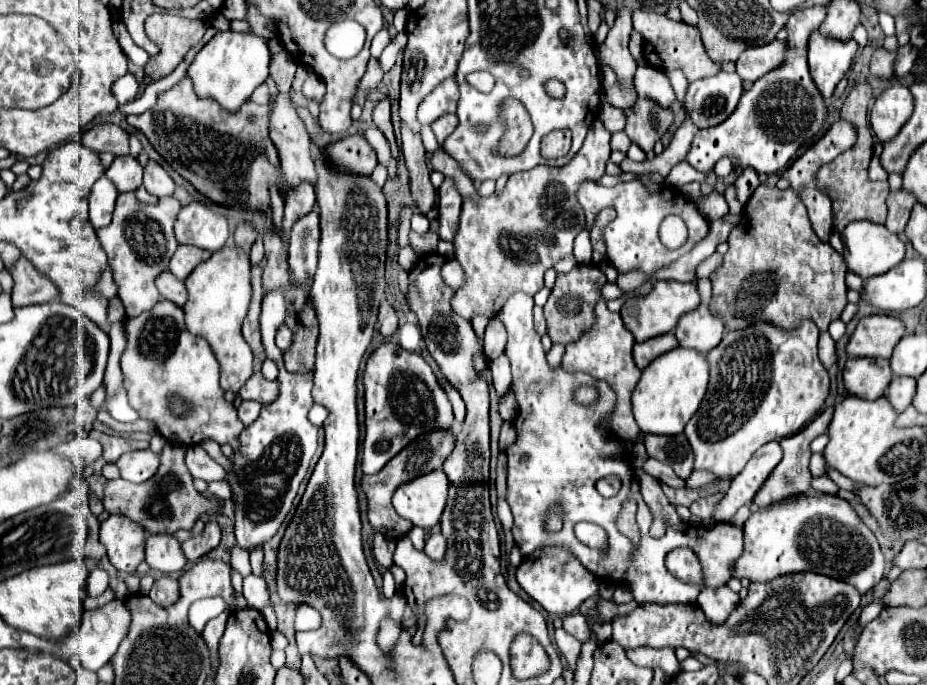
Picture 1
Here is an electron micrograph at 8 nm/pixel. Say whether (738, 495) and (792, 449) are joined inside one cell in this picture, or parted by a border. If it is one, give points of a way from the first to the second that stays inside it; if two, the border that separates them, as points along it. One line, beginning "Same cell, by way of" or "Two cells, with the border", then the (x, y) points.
Two cells, with the border (752, 506), (755, 494), (760, 491), (760, 487), (764, 485), (769, 474), (772, 474), (775, 466), (782, 460), (783, 449), (780, 441)

